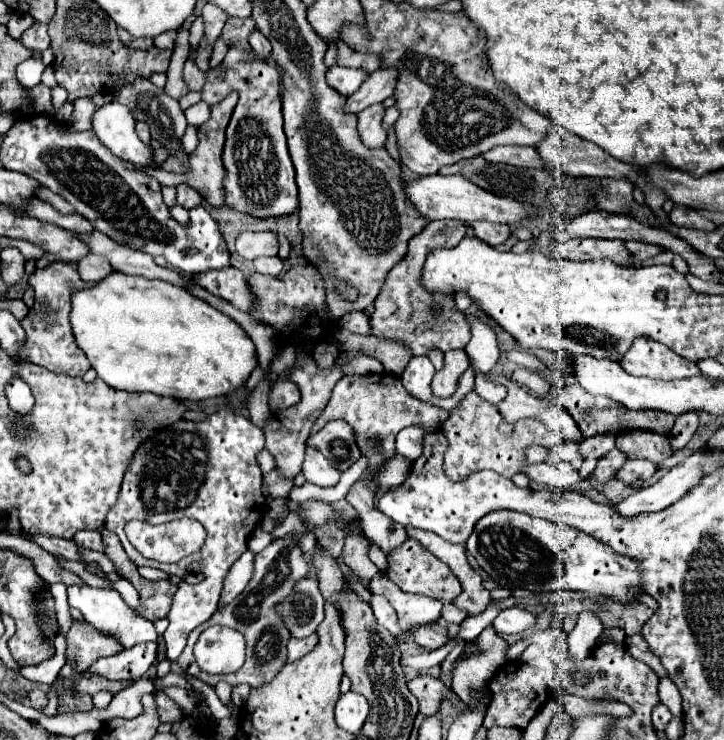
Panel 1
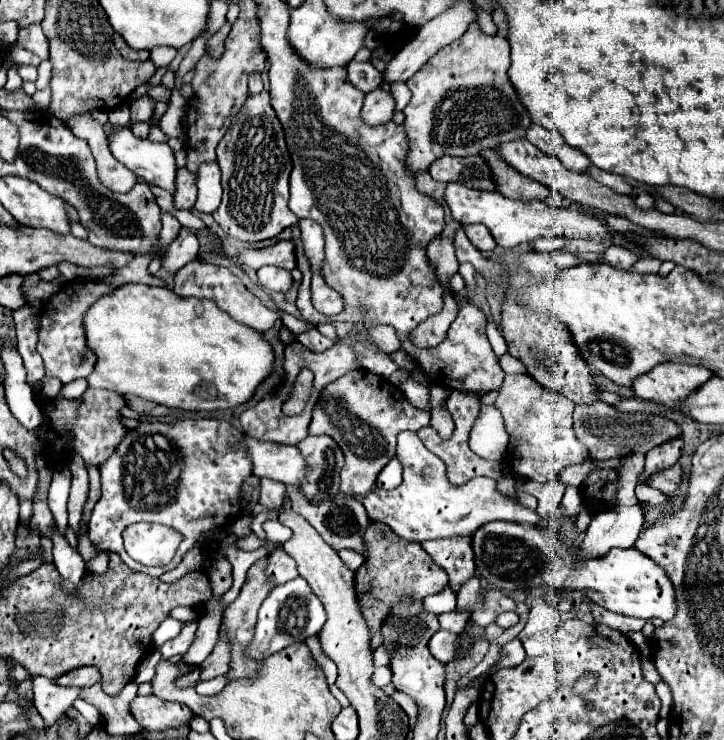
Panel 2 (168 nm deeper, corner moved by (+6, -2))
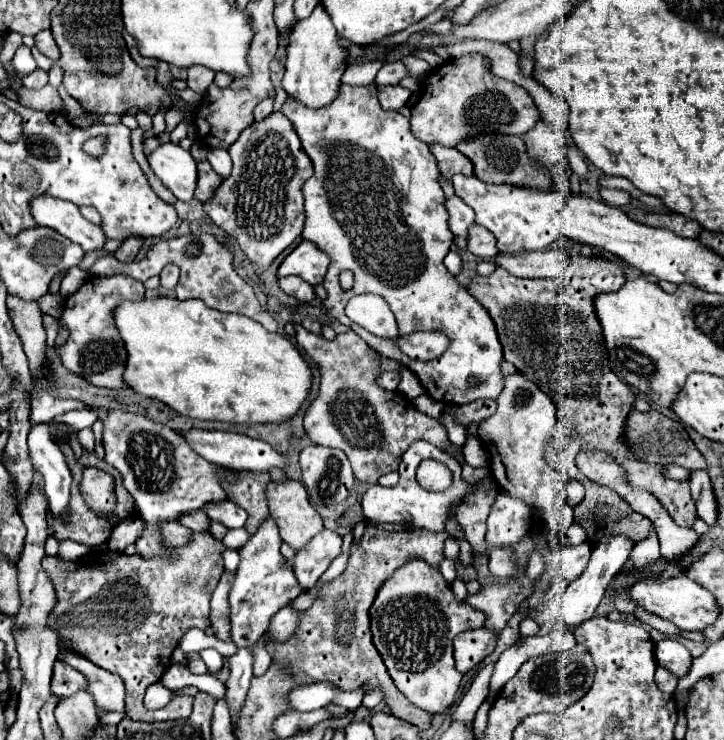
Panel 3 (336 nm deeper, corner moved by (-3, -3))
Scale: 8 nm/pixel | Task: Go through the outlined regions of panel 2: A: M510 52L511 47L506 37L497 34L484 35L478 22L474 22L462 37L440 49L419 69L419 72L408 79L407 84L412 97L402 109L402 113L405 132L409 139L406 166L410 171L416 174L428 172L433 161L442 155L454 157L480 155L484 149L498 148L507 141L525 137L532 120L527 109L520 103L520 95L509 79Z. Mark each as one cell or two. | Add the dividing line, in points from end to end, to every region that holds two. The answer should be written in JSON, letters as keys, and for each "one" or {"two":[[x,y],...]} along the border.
{"A":"one"}

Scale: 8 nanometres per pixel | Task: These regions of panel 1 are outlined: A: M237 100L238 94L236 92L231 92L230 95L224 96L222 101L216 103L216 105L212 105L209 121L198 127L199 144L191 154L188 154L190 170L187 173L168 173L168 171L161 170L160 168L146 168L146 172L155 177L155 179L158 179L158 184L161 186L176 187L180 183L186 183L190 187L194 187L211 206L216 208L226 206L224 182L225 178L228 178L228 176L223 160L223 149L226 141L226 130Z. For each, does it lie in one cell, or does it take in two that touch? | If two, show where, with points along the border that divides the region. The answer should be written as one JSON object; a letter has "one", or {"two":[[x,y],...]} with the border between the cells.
{"A":"one"}

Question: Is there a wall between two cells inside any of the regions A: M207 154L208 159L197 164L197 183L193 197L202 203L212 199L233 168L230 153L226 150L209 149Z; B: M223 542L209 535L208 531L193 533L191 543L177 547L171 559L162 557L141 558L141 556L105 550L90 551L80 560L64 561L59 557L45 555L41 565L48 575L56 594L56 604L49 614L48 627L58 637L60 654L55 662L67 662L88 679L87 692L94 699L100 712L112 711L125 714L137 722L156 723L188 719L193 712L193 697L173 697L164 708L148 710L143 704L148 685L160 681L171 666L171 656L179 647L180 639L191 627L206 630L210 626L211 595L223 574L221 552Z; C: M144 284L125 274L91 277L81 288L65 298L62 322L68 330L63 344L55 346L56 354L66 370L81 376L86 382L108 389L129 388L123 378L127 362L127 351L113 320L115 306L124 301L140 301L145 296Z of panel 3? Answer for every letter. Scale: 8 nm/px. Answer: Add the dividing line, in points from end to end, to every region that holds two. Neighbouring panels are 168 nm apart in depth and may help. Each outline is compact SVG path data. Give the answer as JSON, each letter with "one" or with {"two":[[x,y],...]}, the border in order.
{"A":{"two":[[206,161],[214,170],[223,180]]},"B":{"two":[[64,659],[61,656],[67,650],[72,650],[115,673],[124,685],[124,713]]},"C":"one"}

